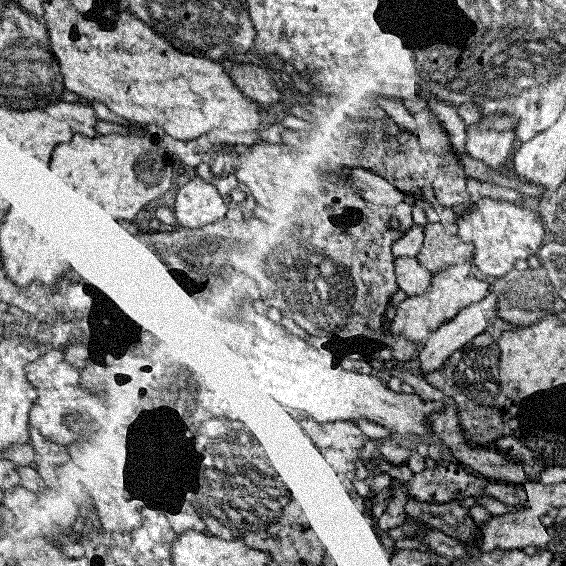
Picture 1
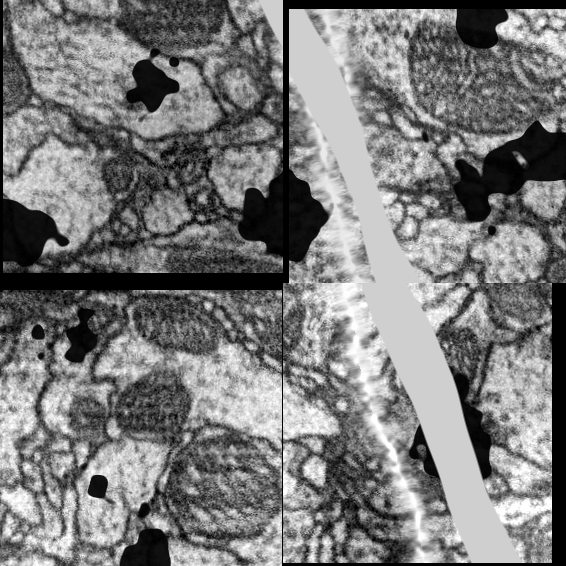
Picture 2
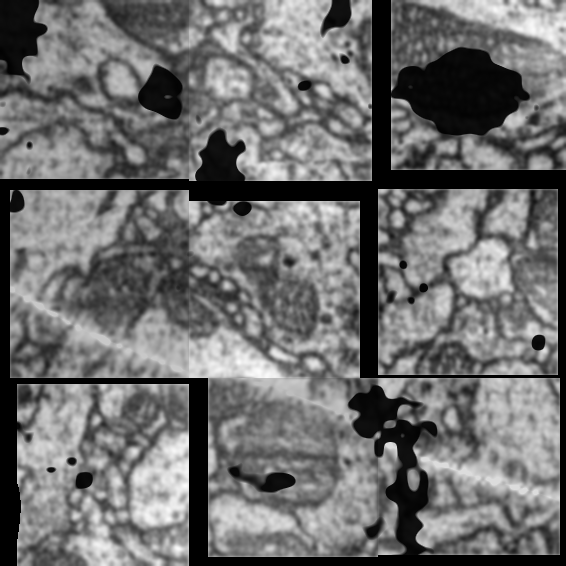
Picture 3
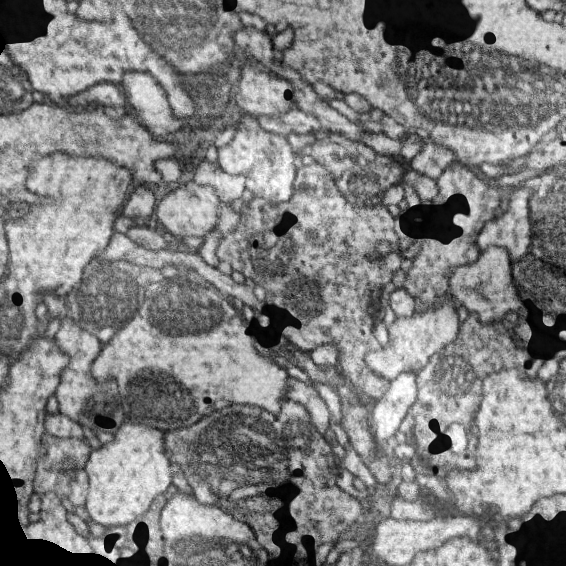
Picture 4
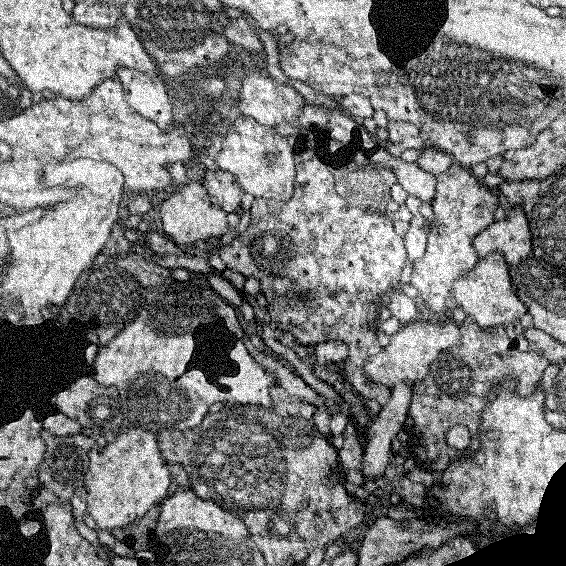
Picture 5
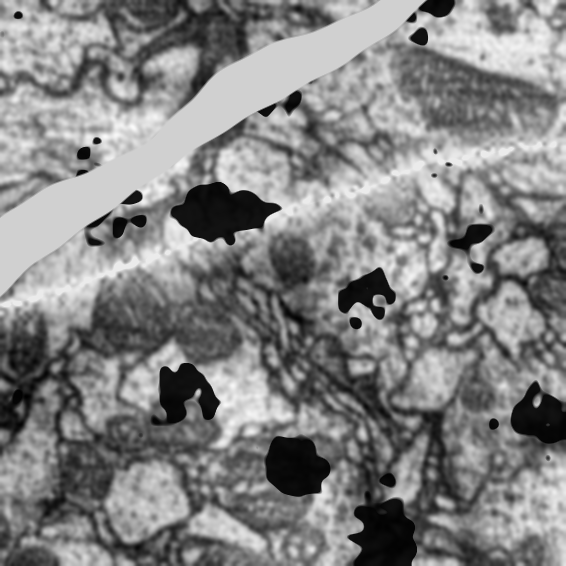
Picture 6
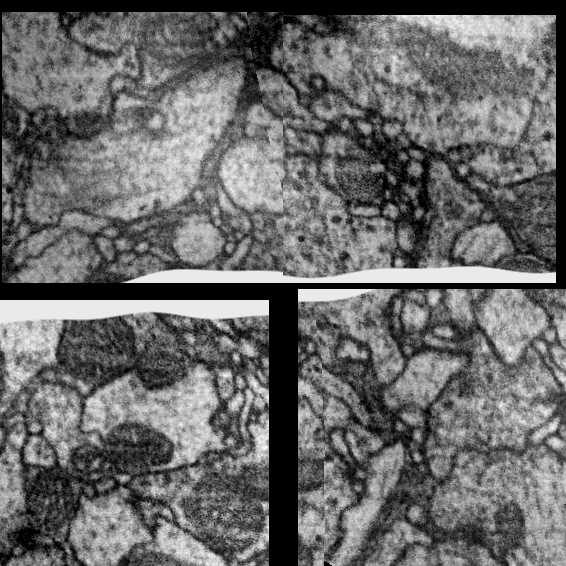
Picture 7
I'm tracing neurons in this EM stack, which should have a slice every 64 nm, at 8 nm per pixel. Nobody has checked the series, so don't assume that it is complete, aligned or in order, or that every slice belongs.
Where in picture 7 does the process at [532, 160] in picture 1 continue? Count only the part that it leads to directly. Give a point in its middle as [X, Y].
[485, 244]

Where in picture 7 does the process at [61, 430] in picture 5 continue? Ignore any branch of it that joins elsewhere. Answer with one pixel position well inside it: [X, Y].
[37, 454]

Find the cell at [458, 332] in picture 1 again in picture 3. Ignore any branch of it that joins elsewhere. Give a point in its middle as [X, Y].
[390, 385]

